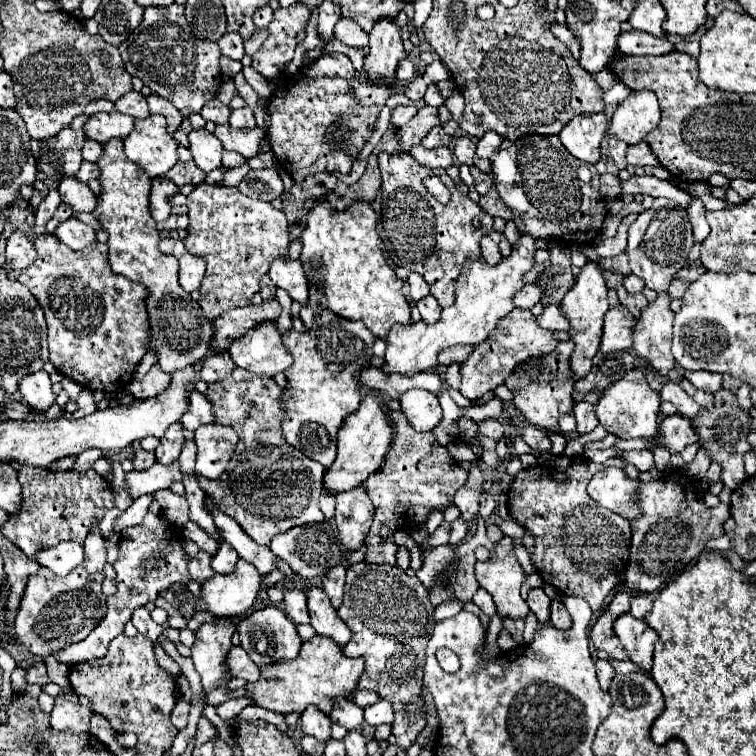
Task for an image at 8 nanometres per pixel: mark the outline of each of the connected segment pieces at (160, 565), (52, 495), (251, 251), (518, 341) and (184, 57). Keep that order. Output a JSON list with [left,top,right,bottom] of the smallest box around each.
[[54,514,192,666],[2,464,114,560],[184,182,288,320],[460,308,560,400],[118,4,220,116]]

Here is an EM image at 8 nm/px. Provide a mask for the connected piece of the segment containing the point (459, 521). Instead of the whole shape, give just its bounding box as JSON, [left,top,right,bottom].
[448,516,468,546]

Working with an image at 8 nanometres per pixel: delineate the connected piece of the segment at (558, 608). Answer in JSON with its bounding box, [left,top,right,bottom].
[550,600,572,630]

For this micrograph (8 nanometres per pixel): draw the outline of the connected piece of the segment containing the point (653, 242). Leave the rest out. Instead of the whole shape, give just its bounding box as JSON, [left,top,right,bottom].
[626,208,694,292]

